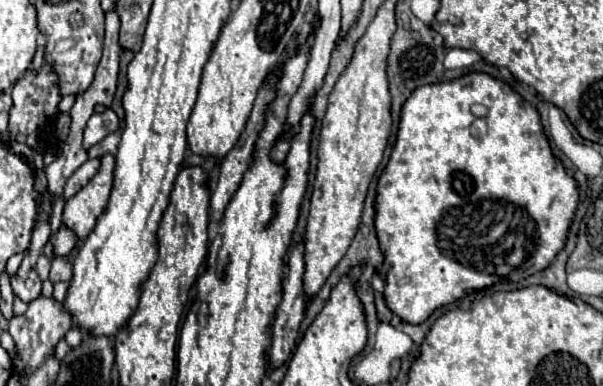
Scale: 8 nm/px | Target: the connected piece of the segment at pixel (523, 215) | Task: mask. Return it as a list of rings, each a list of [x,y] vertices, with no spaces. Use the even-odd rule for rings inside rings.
[[[471,72],[471,74],[457,78],[457,80],[451,80],[451,82],[417,88],[411,94],[411,98],[407,100],[407,104],[403,104],[397,142],[395,142],[393,154],[391,154],[385,170],[387,170],[387,180],[385,180],[385,172],[383,172],[379,178],[379,184],[377,184],[377,200],[375,200],[375,210],[377,210],[375,228],[377,228],[379,242],[381,242],[381,250],[385,254],[385,262],[383,262],[385,302],[393,314],[397,314],[403,322],[409,322],[409,324],[425,322],[433,314],[435,308],[453,304],[455,300],[463,298],[471,290],[481,290],[481,288],[493,286],[497,282],[497,278],[519,282],[535,272],[545,270],[555,260],[555,256],[565,248],[567,230],[569,230],[569,226],[575,218],[577,206],[579,206],[577,180],[573,176],[569,176],[567,170],[563,168],[563,164],[557,162],[557,158],[553,156],[537,108],[531,106],[527,100],[523,100],[505,82],[501,82],[489,74],[483,74],[483,72]],[[473,104],[485,104],[489,108],[489,116],[485,118],[487,120],[487,134],[481,138],[475,138],[469,132],[469,126],[473,124],[473,114],[469,108]]]

